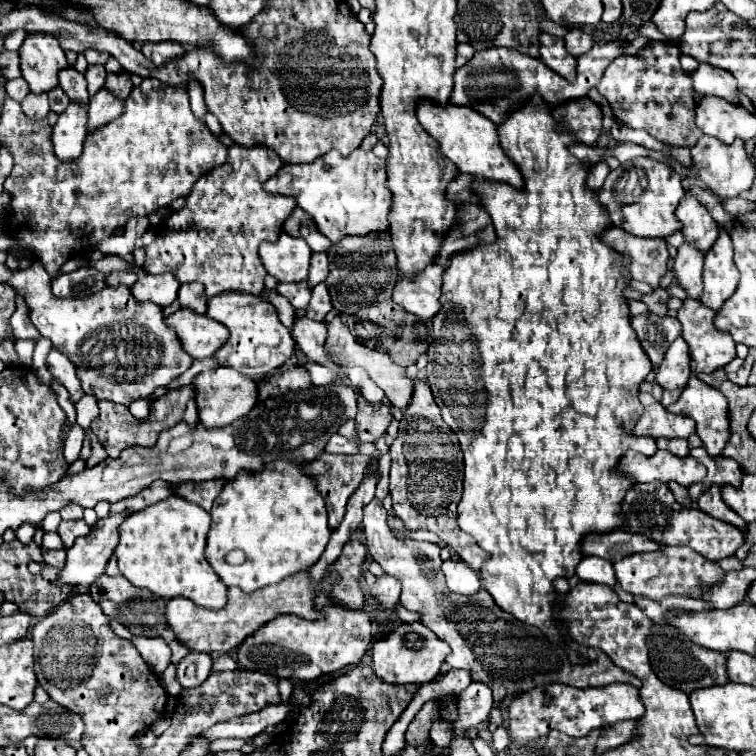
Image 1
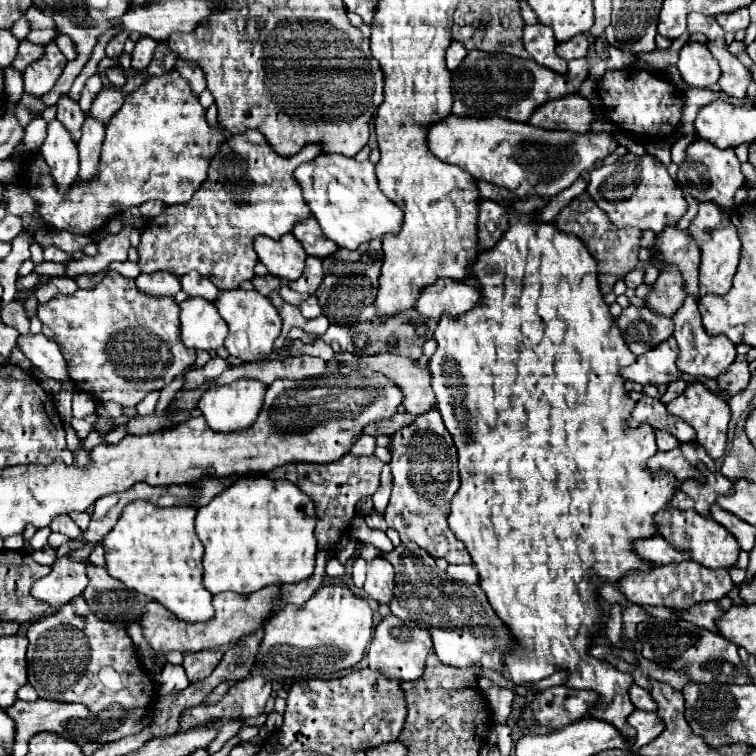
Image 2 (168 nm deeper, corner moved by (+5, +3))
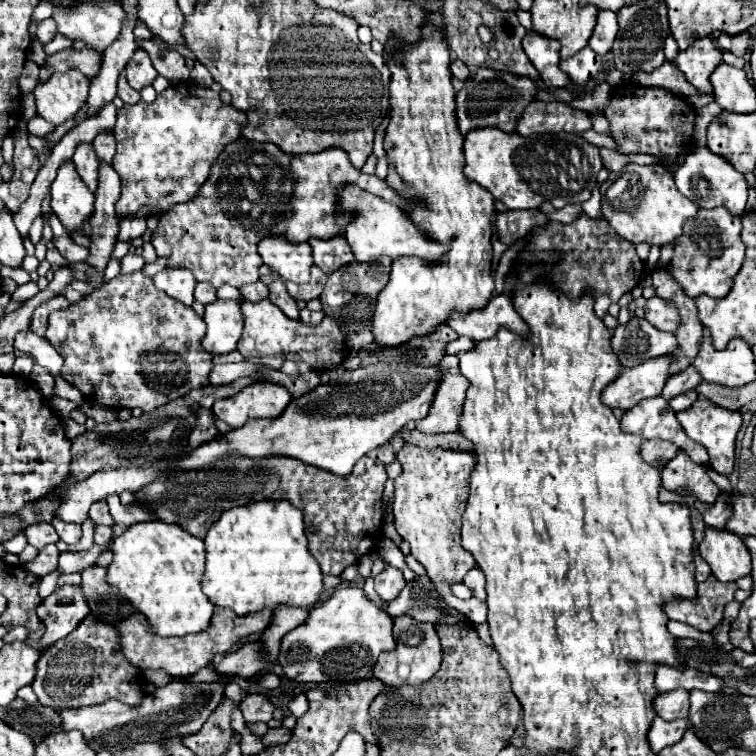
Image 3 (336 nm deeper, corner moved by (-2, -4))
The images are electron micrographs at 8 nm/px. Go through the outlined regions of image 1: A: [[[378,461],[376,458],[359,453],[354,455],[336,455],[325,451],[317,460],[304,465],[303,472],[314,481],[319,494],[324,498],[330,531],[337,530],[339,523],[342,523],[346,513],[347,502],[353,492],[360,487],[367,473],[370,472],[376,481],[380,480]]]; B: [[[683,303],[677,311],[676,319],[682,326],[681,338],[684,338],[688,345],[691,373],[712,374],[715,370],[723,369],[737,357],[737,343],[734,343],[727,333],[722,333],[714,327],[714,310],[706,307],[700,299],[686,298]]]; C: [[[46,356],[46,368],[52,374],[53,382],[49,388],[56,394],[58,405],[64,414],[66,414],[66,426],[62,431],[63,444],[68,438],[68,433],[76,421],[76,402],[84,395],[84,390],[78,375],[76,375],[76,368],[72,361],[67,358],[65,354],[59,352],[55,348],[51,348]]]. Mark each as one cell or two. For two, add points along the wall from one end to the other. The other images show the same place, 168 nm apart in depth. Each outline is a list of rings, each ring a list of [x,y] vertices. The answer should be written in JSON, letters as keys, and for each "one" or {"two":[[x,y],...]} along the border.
{"A":"one","B":"one","C":{"two":[[53,379],[67,391],[69,399],[74,404]]}}

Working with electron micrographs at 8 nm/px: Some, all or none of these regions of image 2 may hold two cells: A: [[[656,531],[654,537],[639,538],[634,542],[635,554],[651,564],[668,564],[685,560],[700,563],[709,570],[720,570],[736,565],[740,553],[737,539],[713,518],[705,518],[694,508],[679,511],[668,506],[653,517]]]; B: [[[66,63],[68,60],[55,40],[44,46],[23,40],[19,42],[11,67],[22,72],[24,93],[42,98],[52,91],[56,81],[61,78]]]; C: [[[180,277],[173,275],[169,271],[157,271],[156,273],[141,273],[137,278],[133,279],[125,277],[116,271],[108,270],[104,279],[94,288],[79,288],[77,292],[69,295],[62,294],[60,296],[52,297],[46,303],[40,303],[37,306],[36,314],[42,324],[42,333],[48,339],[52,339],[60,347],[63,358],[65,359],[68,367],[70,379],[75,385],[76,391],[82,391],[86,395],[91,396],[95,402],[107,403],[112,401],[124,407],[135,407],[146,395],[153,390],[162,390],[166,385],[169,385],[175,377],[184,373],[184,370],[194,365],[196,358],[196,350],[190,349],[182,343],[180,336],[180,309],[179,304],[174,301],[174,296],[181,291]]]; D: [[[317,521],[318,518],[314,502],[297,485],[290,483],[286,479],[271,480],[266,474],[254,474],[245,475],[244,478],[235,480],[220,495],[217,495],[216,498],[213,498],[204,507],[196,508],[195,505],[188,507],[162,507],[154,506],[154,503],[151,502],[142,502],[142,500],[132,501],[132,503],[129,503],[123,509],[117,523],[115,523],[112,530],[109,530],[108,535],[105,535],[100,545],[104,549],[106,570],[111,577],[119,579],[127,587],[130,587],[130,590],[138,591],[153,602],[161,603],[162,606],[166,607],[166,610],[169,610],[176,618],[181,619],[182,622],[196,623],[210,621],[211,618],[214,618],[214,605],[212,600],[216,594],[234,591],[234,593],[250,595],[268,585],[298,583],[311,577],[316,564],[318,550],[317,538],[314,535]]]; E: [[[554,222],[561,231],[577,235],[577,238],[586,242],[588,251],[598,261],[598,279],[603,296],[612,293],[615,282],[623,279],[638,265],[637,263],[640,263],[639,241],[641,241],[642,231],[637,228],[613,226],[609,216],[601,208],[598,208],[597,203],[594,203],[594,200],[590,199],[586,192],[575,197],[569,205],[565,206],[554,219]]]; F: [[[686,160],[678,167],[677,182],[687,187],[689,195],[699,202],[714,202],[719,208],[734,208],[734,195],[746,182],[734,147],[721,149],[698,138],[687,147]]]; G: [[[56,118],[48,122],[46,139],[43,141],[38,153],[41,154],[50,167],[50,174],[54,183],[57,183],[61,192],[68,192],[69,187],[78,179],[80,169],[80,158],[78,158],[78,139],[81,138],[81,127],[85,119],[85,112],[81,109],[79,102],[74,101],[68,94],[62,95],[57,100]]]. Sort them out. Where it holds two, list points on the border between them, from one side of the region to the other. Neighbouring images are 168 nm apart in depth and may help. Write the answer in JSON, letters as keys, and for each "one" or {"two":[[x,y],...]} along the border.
{"A":{"two":[[657,534],[662,536],[674,548],[685,552],[690,559]]},"B":{"two":[[44,46],[43,53],[21,71]]},"C":{"two":[[134,279],[136,287],[144,294],[150,296],[173,296]]},"D":{"two":[[197,508],[193,525],[203,548],[201,560],[203,570],[202,584],[213,595]]},"E":"one","F":"one","G":{"two":[[55,118],[67,130],[77,142]]}}

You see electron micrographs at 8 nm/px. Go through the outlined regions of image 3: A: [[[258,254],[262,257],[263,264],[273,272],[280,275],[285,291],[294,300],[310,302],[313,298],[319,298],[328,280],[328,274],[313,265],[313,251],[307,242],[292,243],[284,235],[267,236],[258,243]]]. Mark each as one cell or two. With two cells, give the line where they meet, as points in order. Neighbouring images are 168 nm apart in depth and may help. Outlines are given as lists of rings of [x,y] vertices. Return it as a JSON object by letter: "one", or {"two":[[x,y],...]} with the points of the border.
{"A":{"two":[[313,265],[310,268],[310,278],[307,282],[297,283],[288,280],[283,282]]}}

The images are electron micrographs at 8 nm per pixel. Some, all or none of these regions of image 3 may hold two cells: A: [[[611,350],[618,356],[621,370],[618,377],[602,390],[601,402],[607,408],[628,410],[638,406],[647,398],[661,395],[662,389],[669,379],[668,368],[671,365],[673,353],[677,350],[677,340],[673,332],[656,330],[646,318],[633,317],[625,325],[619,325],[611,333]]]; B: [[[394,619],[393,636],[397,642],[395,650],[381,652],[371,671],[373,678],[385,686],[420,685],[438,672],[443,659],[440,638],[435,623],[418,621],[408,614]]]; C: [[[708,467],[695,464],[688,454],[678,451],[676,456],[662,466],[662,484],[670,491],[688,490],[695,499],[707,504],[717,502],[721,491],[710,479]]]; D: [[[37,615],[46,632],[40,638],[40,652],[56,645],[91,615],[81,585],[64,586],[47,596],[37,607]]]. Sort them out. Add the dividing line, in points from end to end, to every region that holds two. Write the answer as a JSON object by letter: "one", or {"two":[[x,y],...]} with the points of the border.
{"A":{"two":[[672,355],[652,357],[638,365],[623,369]]},"B":"one","C":"one","D":"one"}

